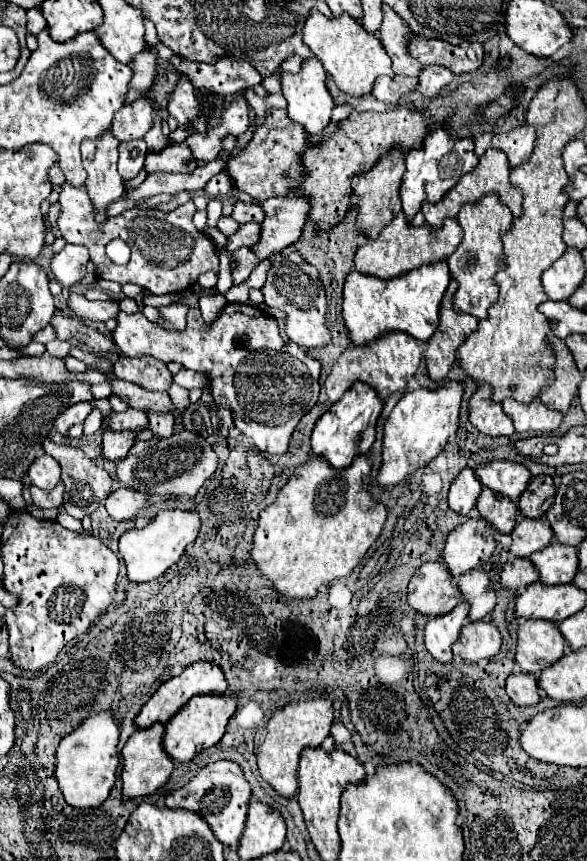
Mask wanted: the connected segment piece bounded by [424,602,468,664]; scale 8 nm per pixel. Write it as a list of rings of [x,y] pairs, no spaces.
[[[460,602],[446,616],[428,620],[424,628],[424,642],[426,642],[426,650],[434,656],[434,660],[442,664],[448,664],[452,660],[450,646],[458,640],[458,634],[462,630],[466,616],[468,616],[468,604]]]

